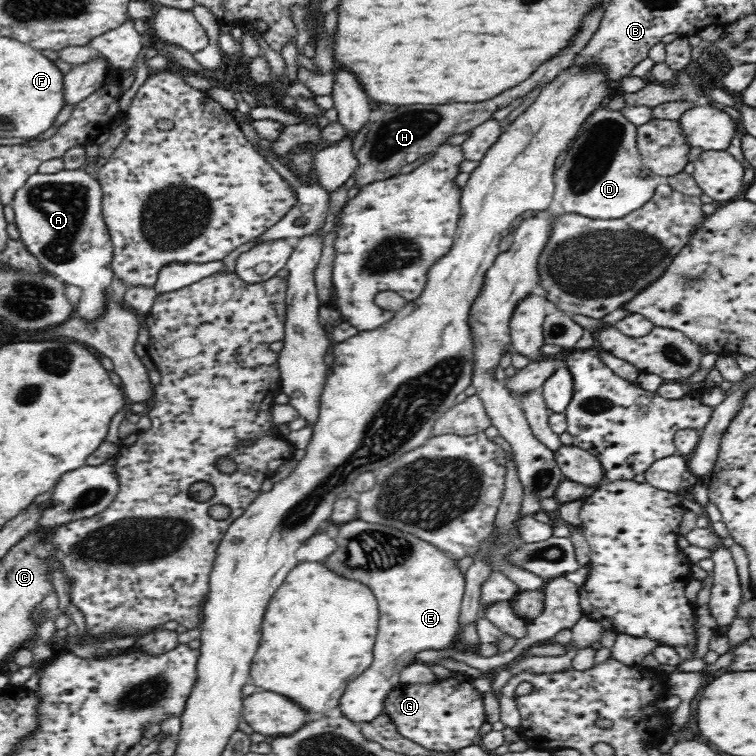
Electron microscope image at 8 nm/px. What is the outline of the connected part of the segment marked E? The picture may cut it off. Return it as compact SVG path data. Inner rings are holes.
M340 523L334 544L336 550L324 560L324 567L334 570L340 578L358 580L370 588L379 604L373 661L348 684L339 704L348 719L355 723L370 722L382 714L384 698L390 689L399 685L401 668L414 662L416 654L452 648L461 642L460 610L465 578L450 556L424 540L390 526ZM350 542L354 542L354 554L348 554Z

